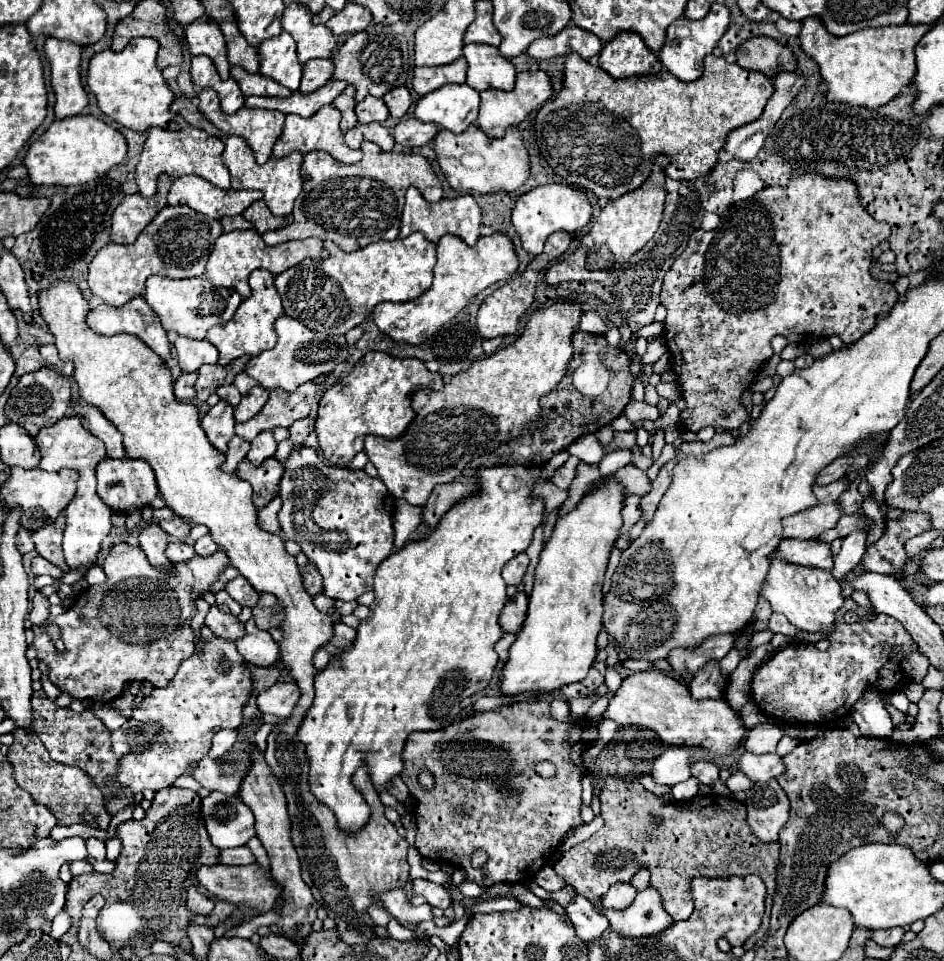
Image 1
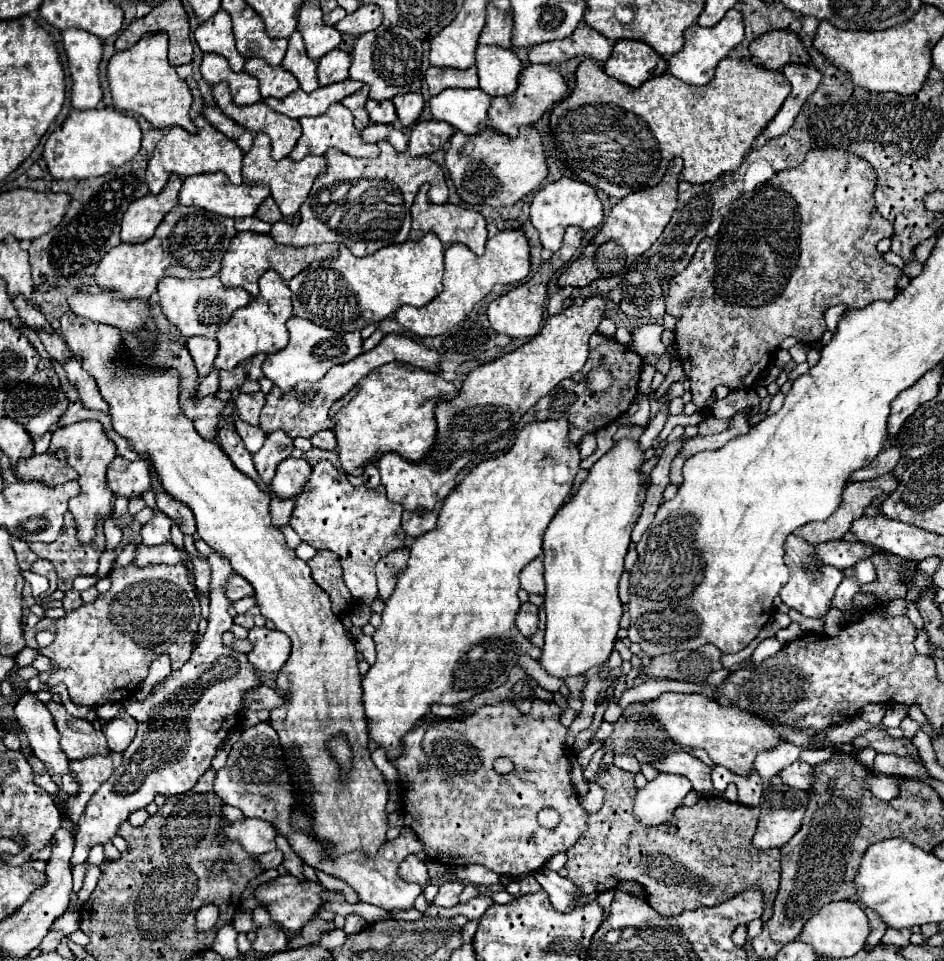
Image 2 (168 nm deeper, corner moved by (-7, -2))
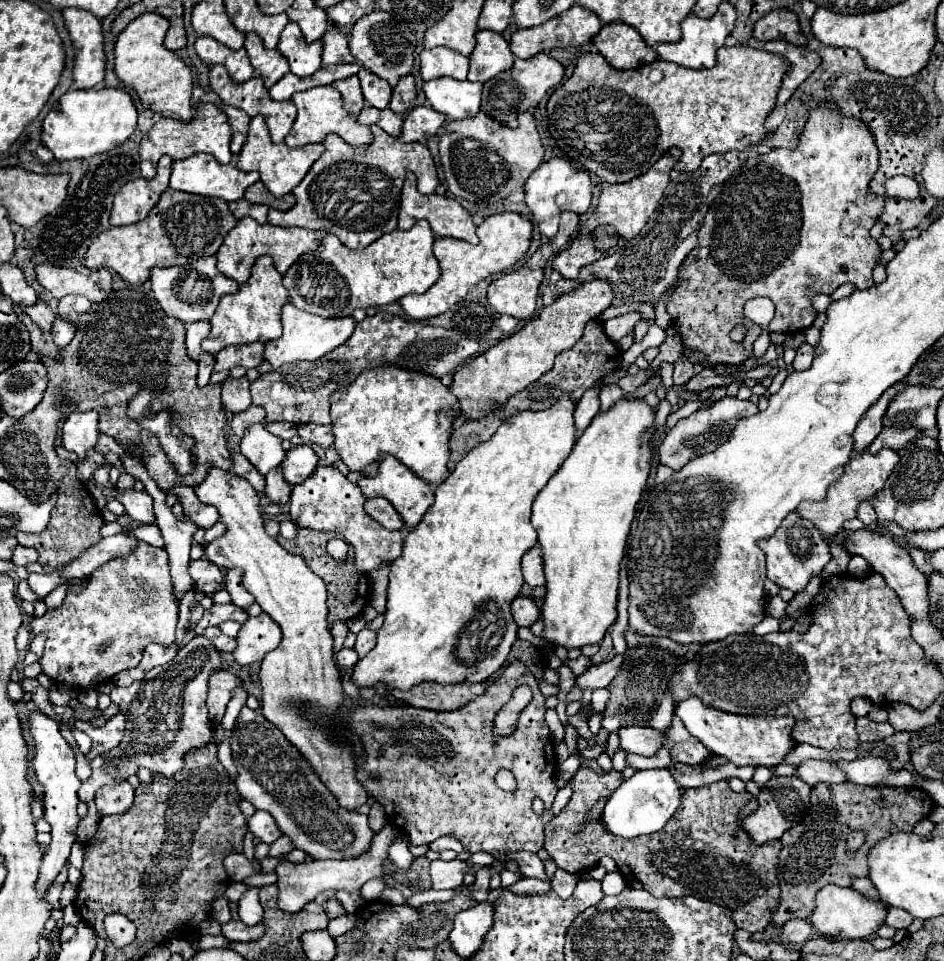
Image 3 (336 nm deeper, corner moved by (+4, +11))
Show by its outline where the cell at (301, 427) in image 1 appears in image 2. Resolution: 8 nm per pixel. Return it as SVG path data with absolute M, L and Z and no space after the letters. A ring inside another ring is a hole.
M320 430L312 436L312 446L322 450L334 450L336 448L336 436L332 430Z

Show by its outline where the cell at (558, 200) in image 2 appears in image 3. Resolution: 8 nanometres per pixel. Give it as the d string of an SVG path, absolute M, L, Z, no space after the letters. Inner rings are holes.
M553 157L539 165L539 169L525 183L525 203L539 227L539 233L545 237L555 237L561 211L575 211L583 215L591 207L591 179L587 171L575 169L569 161Z

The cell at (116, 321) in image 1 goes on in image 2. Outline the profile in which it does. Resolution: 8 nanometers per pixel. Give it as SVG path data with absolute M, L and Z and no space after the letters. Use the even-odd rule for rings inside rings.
M76 292L68 298L68 306L78 316L116 326L124 332L136 332L144 328L144 320L150 318L148 302L138 298L126 300L116 296L116 292Z

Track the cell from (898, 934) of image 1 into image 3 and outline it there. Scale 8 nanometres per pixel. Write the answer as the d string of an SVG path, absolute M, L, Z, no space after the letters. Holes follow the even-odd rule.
M889 907L889 909L887 909L887 915L885 915L885 919L883 919L883 925L895 927L895 929L907 929L911 921L913 921L913 917L911 917L907 911Z

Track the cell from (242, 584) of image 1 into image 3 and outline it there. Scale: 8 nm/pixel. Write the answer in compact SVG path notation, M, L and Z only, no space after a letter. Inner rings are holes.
M197 559L189 563L189 573L193 577L193 585L197 591L211 595L223 587L223 575L221 569L215 563L209 563L207 559Z

